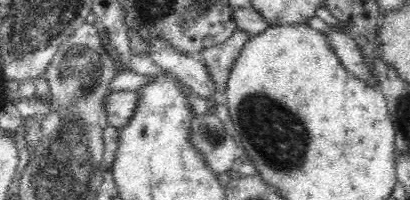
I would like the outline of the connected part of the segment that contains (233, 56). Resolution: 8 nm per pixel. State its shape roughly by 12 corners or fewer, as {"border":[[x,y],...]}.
{"border":[[250,35],[230,39],[197,55],[204,60],[224,100],[233,63]]}

